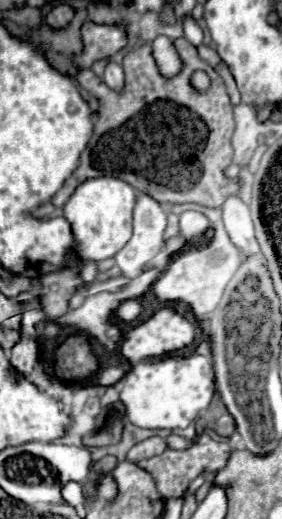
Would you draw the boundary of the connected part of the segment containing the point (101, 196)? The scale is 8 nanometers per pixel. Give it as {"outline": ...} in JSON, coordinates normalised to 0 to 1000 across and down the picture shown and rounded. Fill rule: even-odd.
{"outline":[[[333,341],[270,360],[227,395],[227,418],[255,437],[270,487],[291,503],[362,503],[404,495],[461,464],[475,391],[475,360],[404,341]]]}

